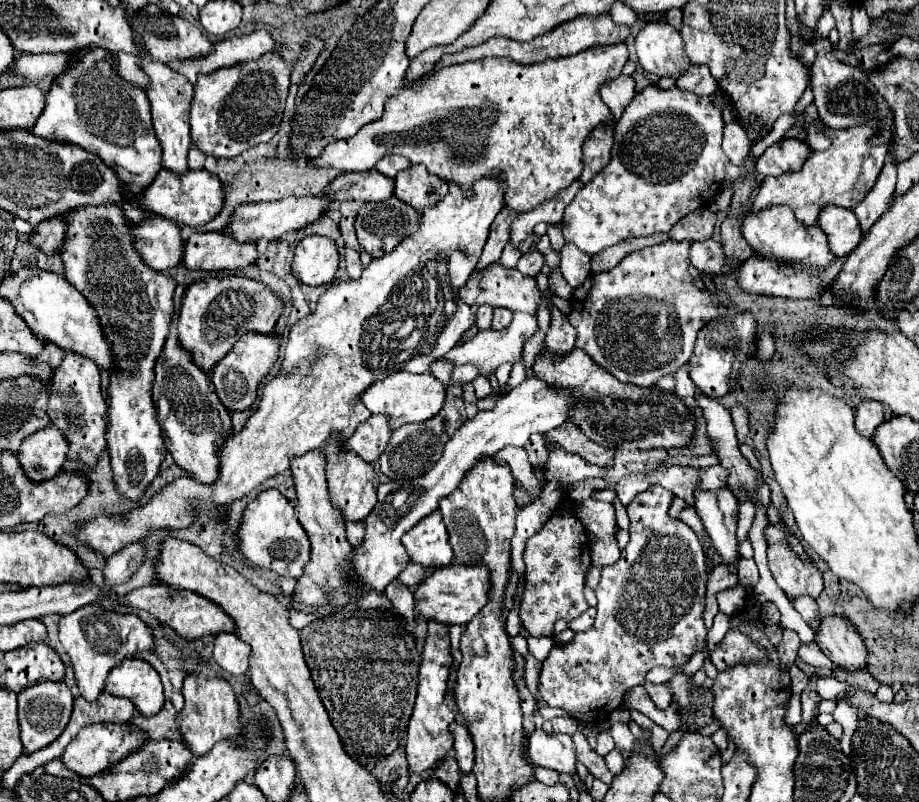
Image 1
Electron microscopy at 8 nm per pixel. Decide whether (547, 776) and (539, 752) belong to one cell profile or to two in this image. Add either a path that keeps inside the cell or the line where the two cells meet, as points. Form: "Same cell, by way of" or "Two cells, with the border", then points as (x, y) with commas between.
Two cells, with the border (528, 749), (530, 758), (534, 763), (536, 763), (538, 766), (556, 770), (556, 772), (560, 774)

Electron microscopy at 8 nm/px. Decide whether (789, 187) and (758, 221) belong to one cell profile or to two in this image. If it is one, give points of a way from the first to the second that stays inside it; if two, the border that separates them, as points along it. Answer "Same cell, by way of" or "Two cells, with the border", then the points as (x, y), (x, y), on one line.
Two cells, with the border (753, 209), (759, 212), (761, 209), (772, 207), (773, 205), (788, 205), (801, 223), (808, 226), (817, 223)

